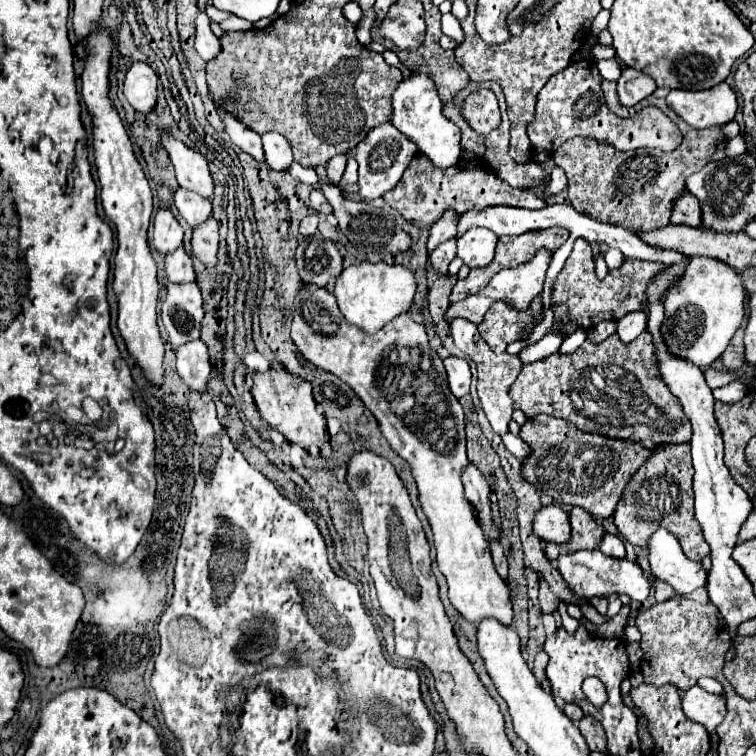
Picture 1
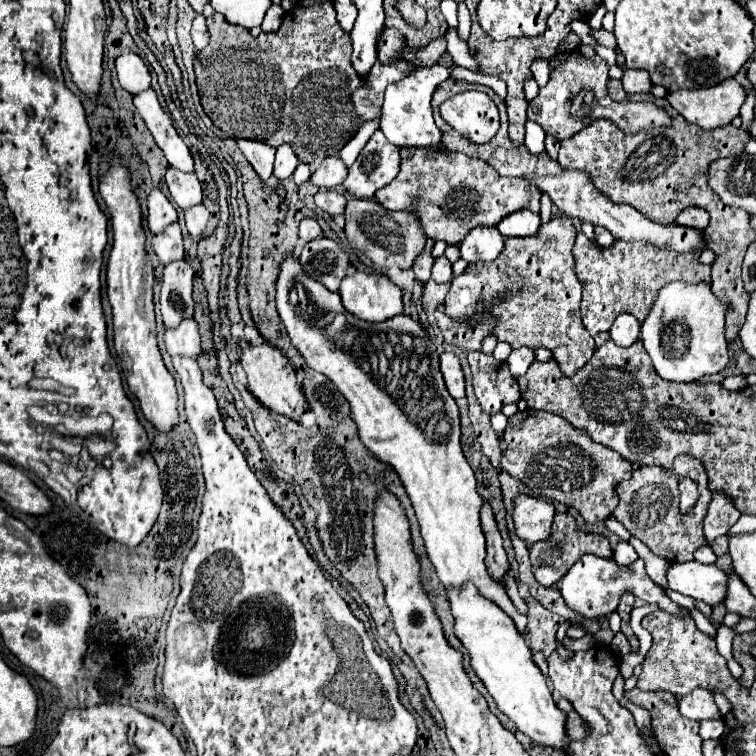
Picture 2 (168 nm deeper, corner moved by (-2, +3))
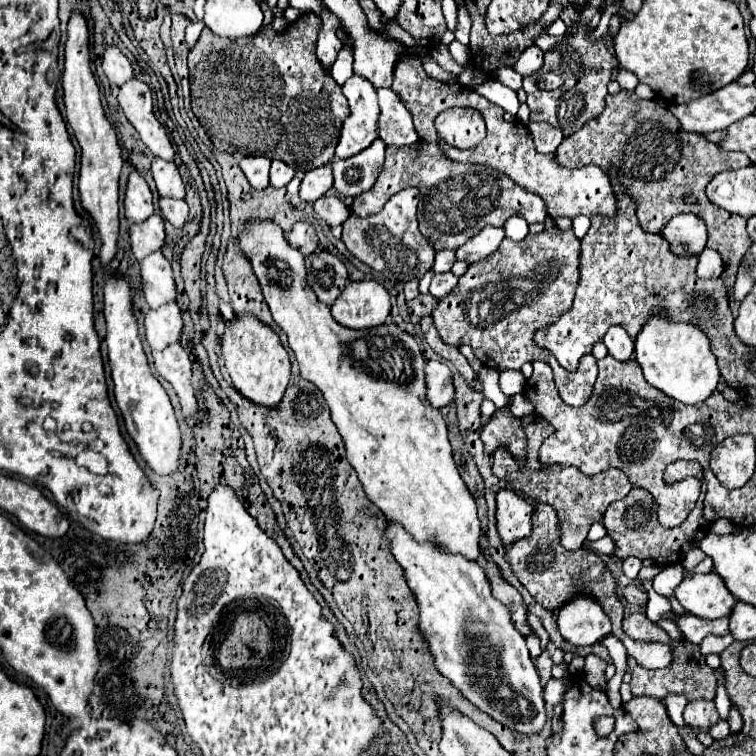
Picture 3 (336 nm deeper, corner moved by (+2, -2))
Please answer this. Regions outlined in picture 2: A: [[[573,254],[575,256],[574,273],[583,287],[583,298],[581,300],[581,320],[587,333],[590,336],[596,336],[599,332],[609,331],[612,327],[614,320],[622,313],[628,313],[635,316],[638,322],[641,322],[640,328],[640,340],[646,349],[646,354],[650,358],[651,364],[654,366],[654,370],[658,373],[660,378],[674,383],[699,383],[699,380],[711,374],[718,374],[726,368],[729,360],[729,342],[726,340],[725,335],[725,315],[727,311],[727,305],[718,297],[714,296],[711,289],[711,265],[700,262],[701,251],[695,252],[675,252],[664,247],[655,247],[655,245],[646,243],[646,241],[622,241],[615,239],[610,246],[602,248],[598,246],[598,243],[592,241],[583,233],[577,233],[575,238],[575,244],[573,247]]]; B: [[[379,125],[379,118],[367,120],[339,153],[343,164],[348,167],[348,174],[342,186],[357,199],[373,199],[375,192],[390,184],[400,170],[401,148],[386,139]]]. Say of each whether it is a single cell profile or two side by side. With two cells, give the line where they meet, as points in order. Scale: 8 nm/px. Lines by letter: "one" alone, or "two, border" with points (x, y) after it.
A: two, border (710, 285), (703, 280), (671, 280), (657, 292), (649, 312), (641, 322)
B: two, border (379, 129), (367, 140), (354, 162), (348, 167)

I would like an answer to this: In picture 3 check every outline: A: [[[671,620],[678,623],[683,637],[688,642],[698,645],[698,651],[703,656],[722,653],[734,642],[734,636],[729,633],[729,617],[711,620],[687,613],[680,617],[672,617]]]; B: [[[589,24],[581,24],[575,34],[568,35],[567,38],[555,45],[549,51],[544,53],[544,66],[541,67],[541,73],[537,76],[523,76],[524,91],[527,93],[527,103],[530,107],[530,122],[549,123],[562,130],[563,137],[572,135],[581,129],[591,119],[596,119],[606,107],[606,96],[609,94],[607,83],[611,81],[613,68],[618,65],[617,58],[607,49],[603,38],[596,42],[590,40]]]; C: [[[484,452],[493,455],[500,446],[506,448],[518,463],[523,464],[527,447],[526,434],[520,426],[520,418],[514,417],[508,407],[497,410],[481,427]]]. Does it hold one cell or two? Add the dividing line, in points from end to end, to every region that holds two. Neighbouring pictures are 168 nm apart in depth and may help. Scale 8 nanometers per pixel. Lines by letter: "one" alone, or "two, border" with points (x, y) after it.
A: two, border (728, 632), (725, 634), (708, 634), (698, 645)
B: two, border (542, 73), (555, 72), (562, 83), (557, 87), (545, 89), (538, 84), (538, 77)
C: one

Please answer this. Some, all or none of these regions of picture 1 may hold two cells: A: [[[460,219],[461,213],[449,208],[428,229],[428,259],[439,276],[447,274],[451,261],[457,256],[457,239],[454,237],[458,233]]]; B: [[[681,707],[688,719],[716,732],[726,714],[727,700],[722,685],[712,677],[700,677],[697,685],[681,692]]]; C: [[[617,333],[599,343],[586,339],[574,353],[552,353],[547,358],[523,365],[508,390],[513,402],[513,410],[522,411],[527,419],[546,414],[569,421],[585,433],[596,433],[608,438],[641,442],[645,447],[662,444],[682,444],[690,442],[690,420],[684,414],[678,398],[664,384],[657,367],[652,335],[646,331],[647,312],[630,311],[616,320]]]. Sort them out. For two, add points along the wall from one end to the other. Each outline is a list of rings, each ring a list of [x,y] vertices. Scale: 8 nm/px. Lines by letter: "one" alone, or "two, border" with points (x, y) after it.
A: two, border (453, 238), (440, 242), (429, 252)
B: two, border (696, 685), (709, 692), (723, 694)
C: two, border (645, 331), (629, 342), (623, 342), (617, 333)

